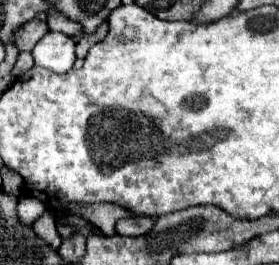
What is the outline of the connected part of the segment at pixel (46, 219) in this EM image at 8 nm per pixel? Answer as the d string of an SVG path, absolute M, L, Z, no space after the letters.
M46 210L38 220L32 224L32 228L36 230L36 234L40 234L40 238L44 238L52 248L58 248L62 238L56 230L56 219L52 212Z

